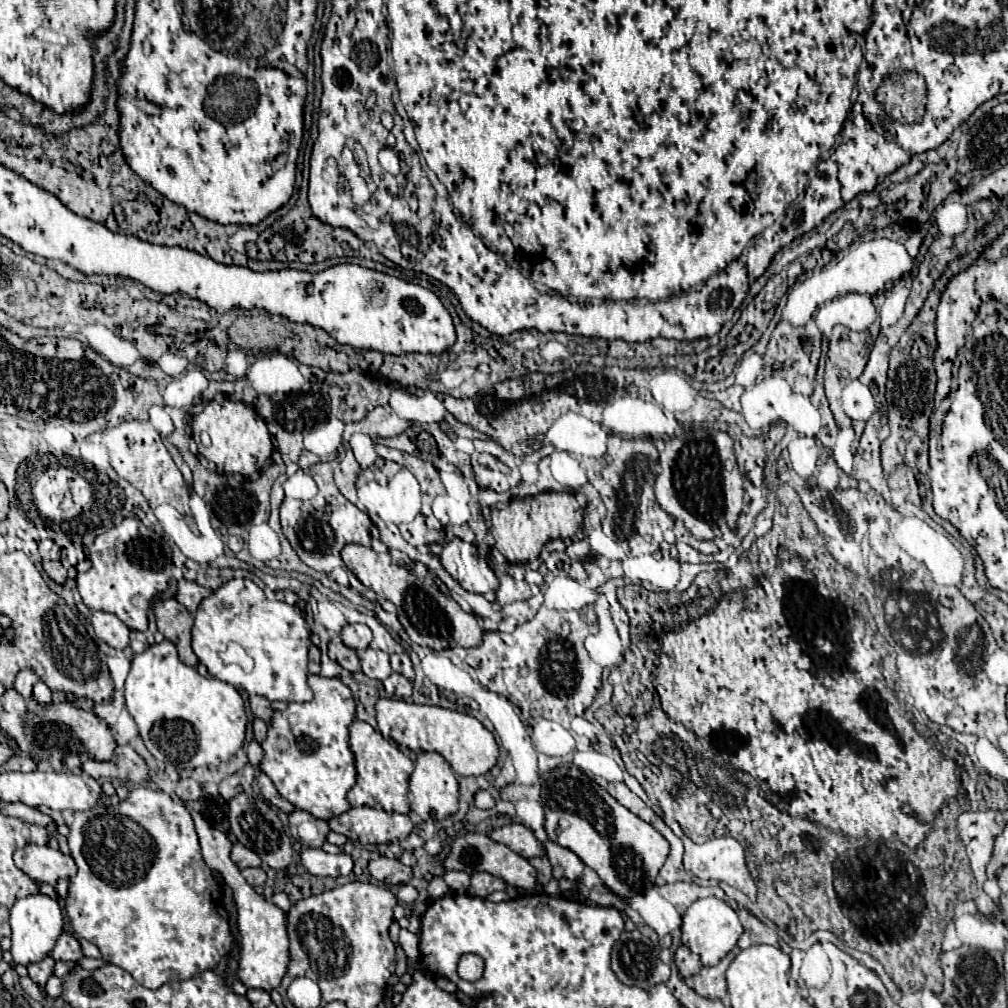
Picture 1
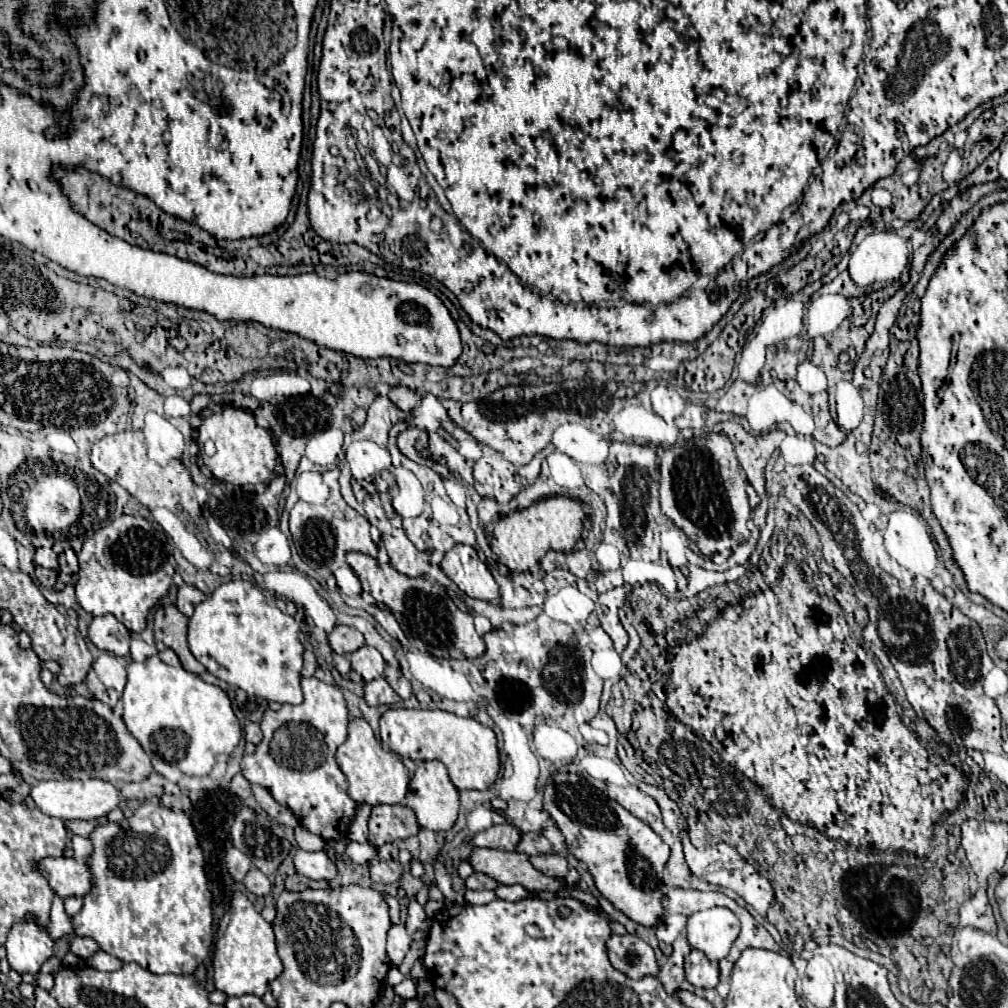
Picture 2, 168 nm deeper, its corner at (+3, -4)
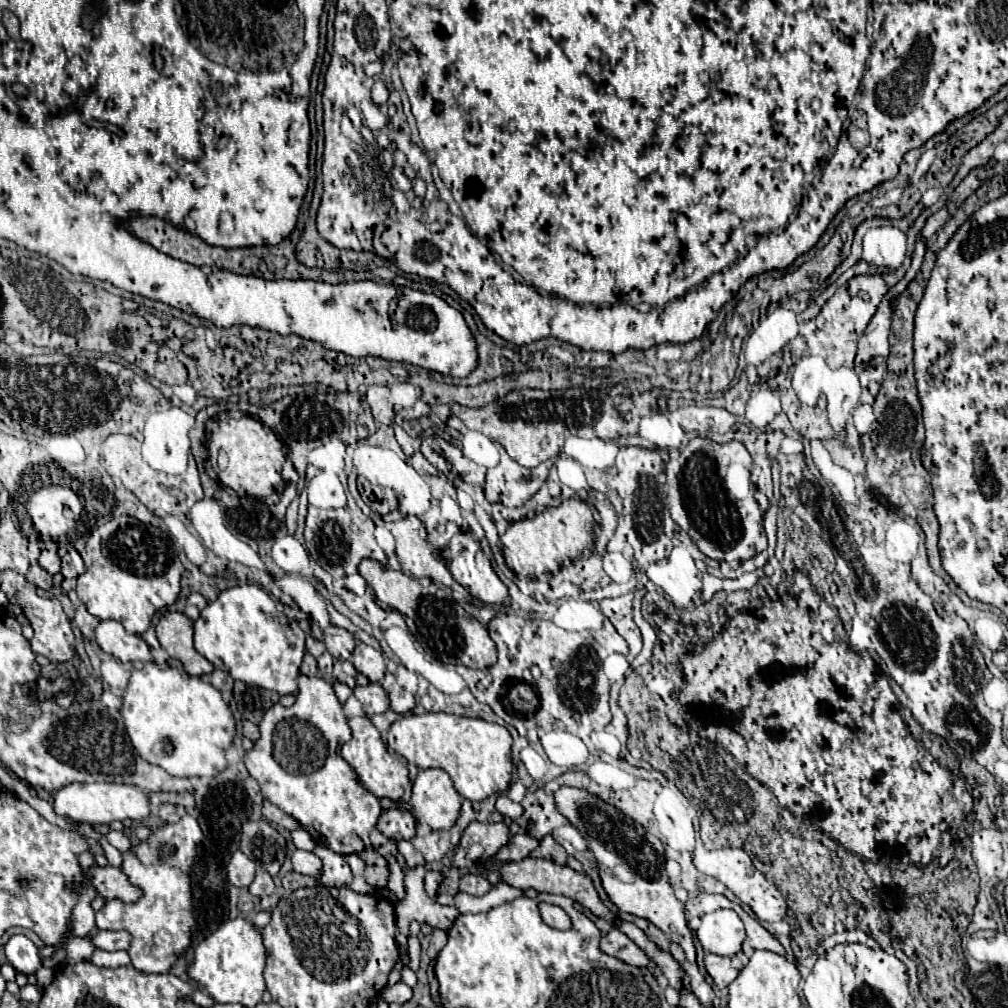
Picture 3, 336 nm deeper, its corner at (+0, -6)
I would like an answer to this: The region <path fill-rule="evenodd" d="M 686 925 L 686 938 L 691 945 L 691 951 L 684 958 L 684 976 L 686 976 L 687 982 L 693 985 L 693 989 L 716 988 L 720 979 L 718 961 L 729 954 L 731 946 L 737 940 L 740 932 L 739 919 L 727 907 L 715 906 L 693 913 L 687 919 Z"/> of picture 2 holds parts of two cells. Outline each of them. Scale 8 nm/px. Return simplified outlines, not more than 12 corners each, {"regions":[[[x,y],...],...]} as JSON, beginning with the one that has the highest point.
{"regions":[[[727,907],[693,913],[687,941],[711,962],[724,959],[740,932]],[[693,948],[684,976],[693,989],[716,988],[718,962]]]}

